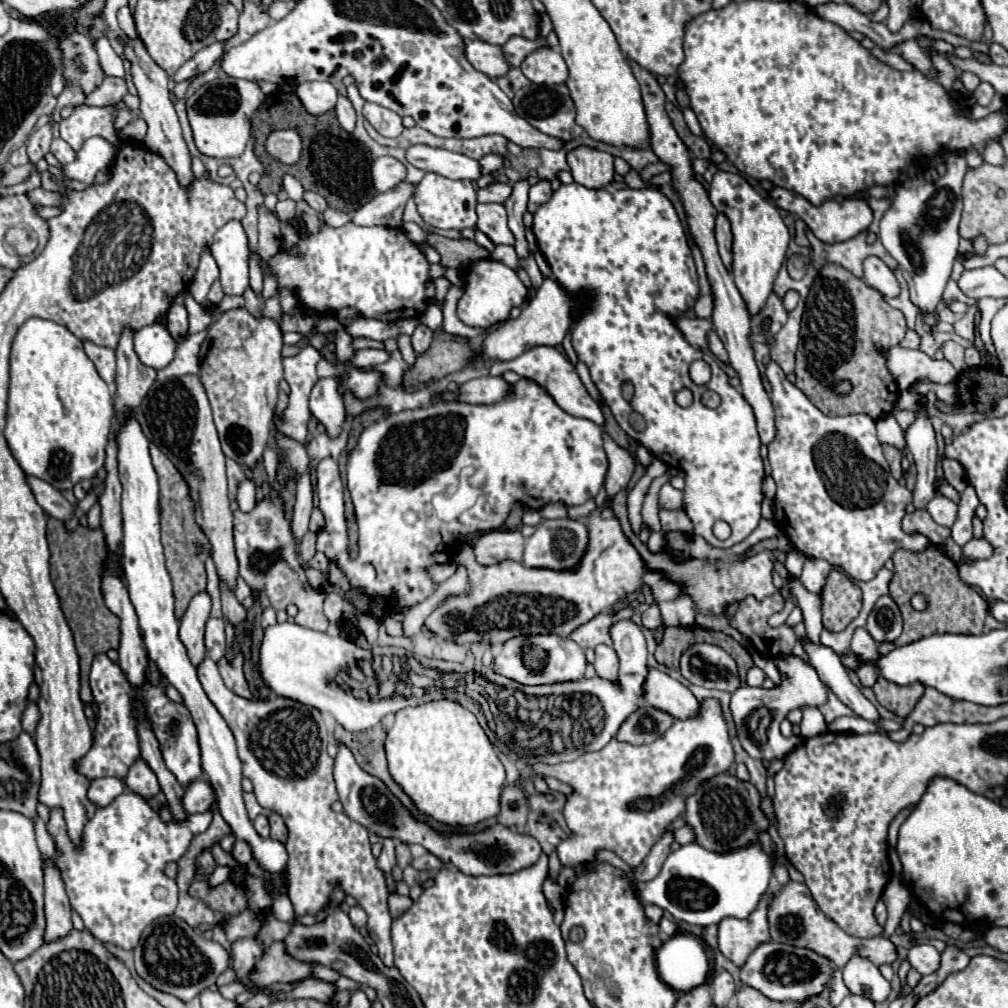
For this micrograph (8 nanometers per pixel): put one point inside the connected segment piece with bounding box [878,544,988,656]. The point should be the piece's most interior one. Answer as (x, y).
(955, 608)

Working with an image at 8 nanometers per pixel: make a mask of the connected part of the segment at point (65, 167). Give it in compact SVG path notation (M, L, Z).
M90 138L86 146L76 154L76 160L70 164L62 164L62 176L66 180L78 180L84 184L92 184L96 174L114 162L114 146L104 138Z

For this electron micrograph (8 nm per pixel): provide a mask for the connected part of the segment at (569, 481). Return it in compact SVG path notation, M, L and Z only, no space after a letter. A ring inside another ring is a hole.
M520 380L514 384L514 394L506 402L498 402L498 406L448 404L438 400L426 408L402 410L370 424L350 452L346 486L358 524L360 556L356 560L348 558L344 484L338 462L330 456L318 462L314 490L325 524L317 534L316 550L324 552L330 564L336 564L346 574L352 590L362 590L370 600L390 600L392 606L414 606L434 594L436 582L428 574L428 568L452 560L450 550L458 536L466 536L466 526L472 528L468 532L502 530L514 504L526 504L532 510L540 510L550 502L580 506L596 498L606 470L602 428L590 420L566 414L536 382ZM478 476L482 476L482 482L472 486L469 478L477 477L478 481Z

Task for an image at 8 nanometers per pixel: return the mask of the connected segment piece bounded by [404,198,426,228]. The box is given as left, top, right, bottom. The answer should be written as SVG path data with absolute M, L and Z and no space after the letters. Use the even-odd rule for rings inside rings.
M410 198L410 202L406 204L406 210L404 210L404 222L416 222L418 226L422 226L422 228L426 228L426 222L422 220L422 216L418 214L418 210L416 210L416 202Z

